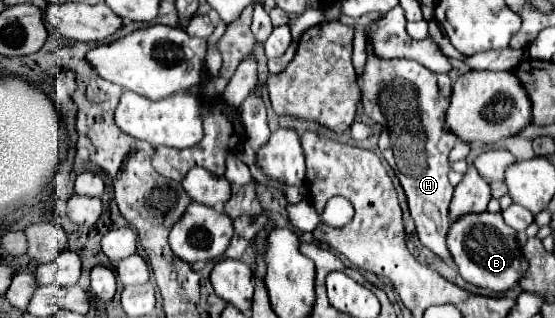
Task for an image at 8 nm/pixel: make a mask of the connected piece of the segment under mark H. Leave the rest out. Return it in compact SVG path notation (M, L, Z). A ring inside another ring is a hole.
M367 41L367 63L363 67L363 73L357 75L359 89L361 89L361 103L365 107L365 113L369 119L381 125L381 137L379 137L379 151L383 153L385 161L395 171L409 203L411 217L415 219L417 237L421 245L431 249L433 253L441 255L443 259L449 259L449 251L445 245L445 235L449 231L449 201L453 195L453 185L449 183L449 151L455 145L457 137L455 133L447 133L443 125L443 117L447 111L447 105L451 103L451 77L449 75L437 75L425 69L421 63L411 59L381 59L375 57L371 49L371 41Z

